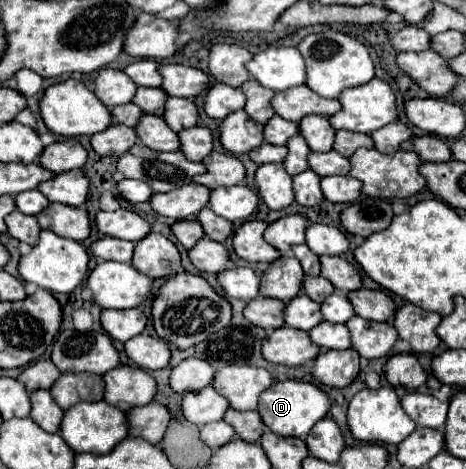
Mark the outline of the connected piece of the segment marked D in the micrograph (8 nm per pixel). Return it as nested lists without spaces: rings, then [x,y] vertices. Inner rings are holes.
[[[275,381],[259,399],[259,415],[263,423],[277,435],[291,435],[307,439],[307,433],[331,409],[331,399],[325,391],[309,381]]]

